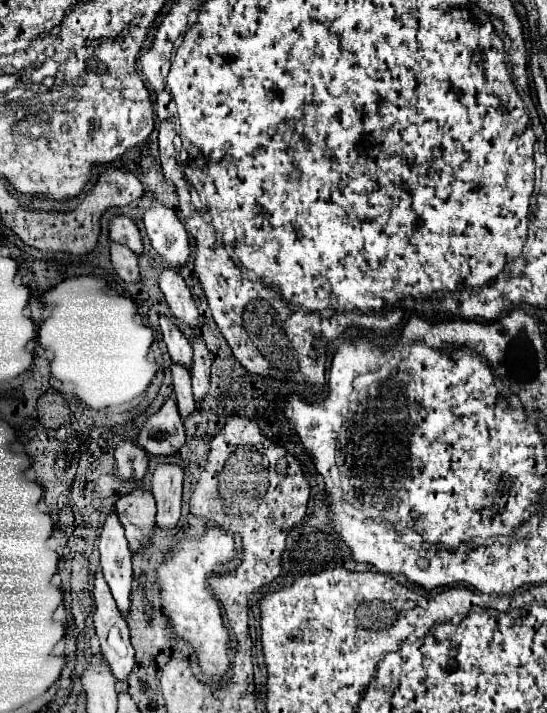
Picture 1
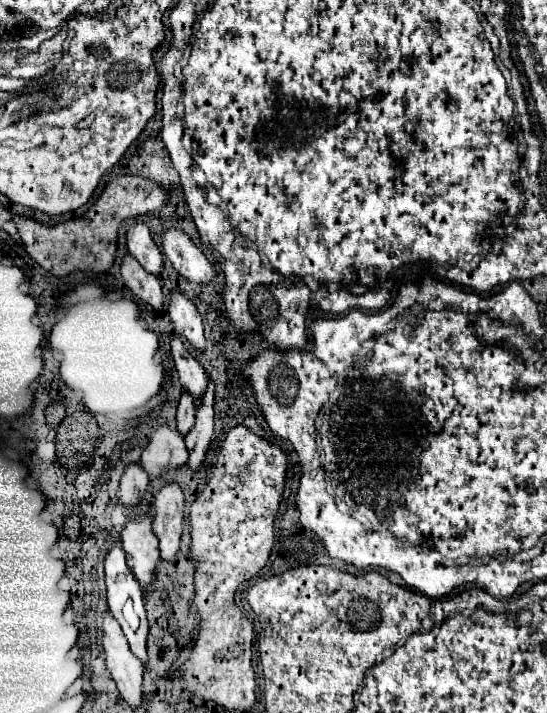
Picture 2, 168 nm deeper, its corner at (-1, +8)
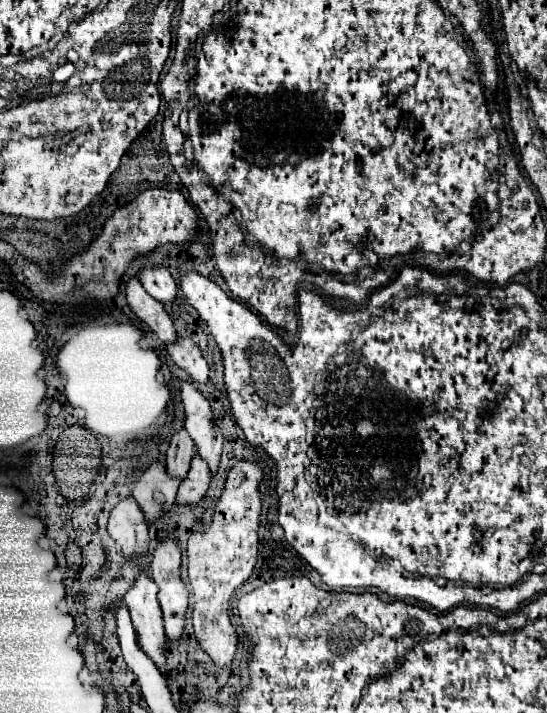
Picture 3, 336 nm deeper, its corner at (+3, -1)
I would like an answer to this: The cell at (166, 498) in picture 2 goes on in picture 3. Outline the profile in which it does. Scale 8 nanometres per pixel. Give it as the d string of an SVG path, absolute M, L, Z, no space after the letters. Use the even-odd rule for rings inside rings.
M167 529L167 539L157 541L151 561L153 579L159 585L159 605L163 611L165 633L169 639L179 639L185 627L185 611L187 611L187 589L179 579L181 567L181 549L173 539L173 529Z

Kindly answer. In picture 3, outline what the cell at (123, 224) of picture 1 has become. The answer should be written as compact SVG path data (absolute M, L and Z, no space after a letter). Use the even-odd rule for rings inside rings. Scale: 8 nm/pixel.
M143 267L139 271L139 281L145 287L145 291L155 297L161 303L167 303L171 299L175 299L177 295L177 285L175 279L171 277L171 273L165 267Z

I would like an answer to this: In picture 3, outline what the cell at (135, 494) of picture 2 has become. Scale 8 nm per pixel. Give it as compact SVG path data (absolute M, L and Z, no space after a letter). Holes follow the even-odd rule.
M127 497L113 507L109 517L109 535L127 557L149 549L149 525L133 497Z

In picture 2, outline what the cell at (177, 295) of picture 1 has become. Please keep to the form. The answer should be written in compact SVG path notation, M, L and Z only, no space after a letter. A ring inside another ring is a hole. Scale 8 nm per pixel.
M173 292L167 312L173 322L175 332L181 338L185 338L197 352L203 352L205 350L205 336L203 336L203 322L197 312L197 306L185 294Z

